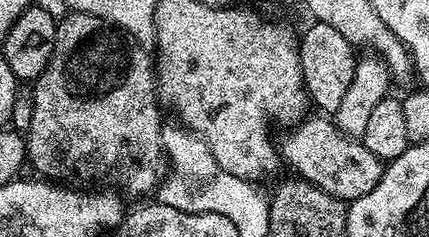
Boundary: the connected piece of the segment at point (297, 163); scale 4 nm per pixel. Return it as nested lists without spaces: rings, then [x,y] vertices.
[[[305,118],[303,121],[295,124],[289,130],[292,132],[285,137],[284,143],[282,139],[282,142],[279,144],[278,150],[287,166],[289,163],[296,170],[293,172],[299,178],[306,180],[308,183],[313,183],[318,189],[333,195],[335,199],[351,201],[366,197],[366,193],[370,193],[370,189],[374,189],[374,185],[378,185],[378,181],[384,175],[385,164],[378,157],[374,157],[374,153],[370,153],[370,149],[366,149],[366,145],[360,139],[349,139],[347,135],[343,135],[336,128],[336,124],[331,118],[312,118]]]

